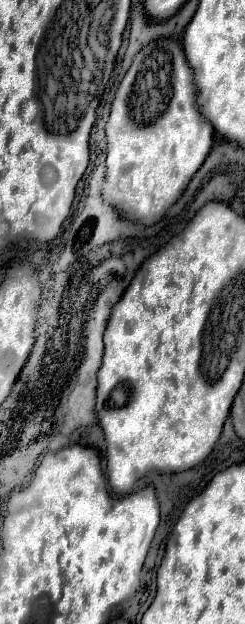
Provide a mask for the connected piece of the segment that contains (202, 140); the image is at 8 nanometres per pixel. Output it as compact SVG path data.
M160 38L134 56L112 102L106 138L108 158L102 198L132 222L144 226L160 222L214 144L214 128L196 108L196 86L182 42Z

